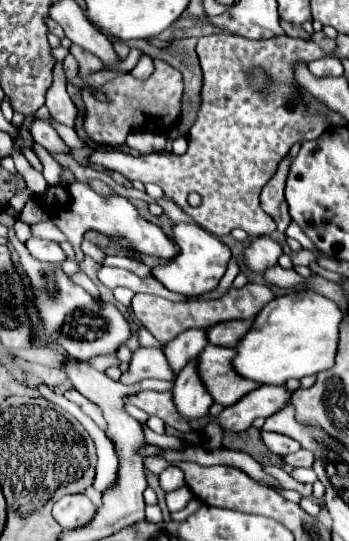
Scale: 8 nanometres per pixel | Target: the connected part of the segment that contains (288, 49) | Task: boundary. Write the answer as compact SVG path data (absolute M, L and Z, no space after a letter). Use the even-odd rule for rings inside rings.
M234 34L202 36L196 52L202 66L202 104L187 134L188 152L184 156L172 152L130 156L114 148L98 148L92 150L90 160L124 174L128 180L158 184L194 222L216 236L226 236L234 228L246 230L252 238L272 234L276 224L260 208L260 190L274 176L278 162L296 142L314 140L328 128L324 116L308 116L308 108L304 108L304 100L300 100L300 84L296 84L292 64L296 64L296 60L308 64L330 54L322 52L312 40L290 36L246 40ZM248 68L264 68L264 72L276 80L276 88L272 88L268 96L260 96L260 92L248 84ZM190 192L202 196L198 208L186 204Z

